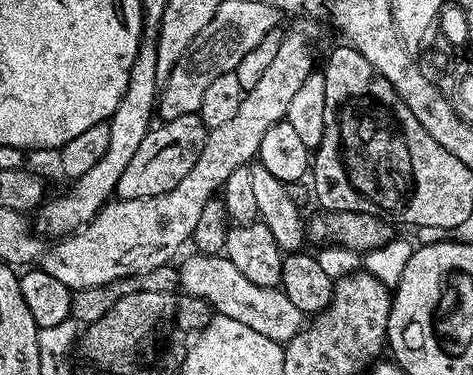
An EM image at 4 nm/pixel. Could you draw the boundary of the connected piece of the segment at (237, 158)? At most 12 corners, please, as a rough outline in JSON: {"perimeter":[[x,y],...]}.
{"perimeter":[[289,29],[162,196],[109,200],[39,269],[75,292],[169,265],[314,69]]}

